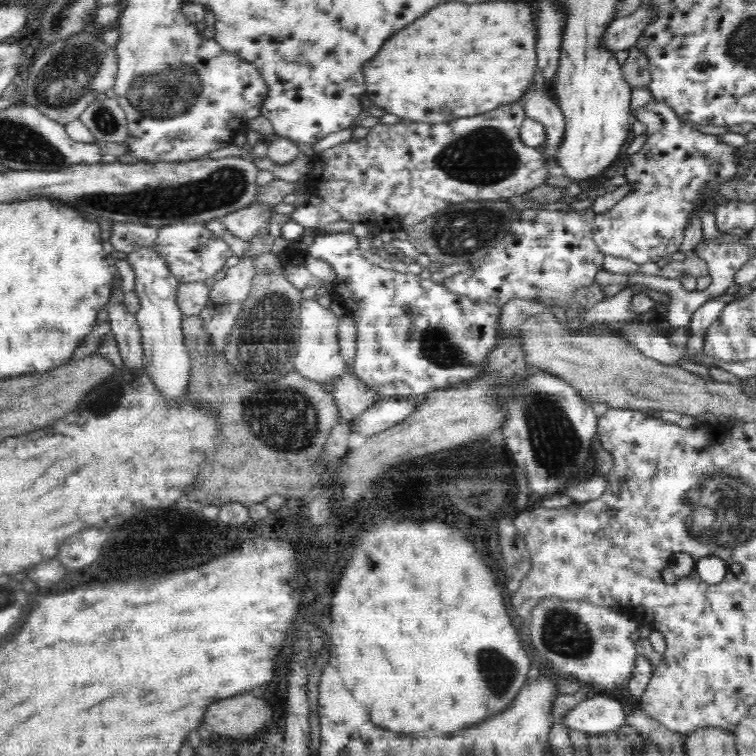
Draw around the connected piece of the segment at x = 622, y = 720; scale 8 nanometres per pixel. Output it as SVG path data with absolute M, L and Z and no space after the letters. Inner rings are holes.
M596 694L592 698L586 697L580 701L580 704L576 704L574 708L569 709L568 712L564 714L564 724L566 724L568 728L580 730L580 732L586 732L586 734L600 735L603 734L603 732L617 731L626 723L626 716L618 700L606 695Z

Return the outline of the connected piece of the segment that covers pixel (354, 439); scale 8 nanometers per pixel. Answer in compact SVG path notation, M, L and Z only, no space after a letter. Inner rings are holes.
M414 396L390 399L374 404L364 414L360 414L350 424L349 446L355 449L368 437L388 430L414 414L418 406L418 398Z

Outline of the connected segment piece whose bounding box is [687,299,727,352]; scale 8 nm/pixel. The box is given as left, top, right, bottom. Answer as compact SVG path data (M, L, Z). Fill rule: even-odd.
M708 300L694 312L689 322L690 339L688 350L690 352L701 352L703 350L704 338L708 327L719 318L727 304L720 300Z

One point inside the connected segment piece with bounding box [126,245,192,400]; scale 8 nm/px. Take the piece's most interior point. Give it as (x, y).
(168, 363)

